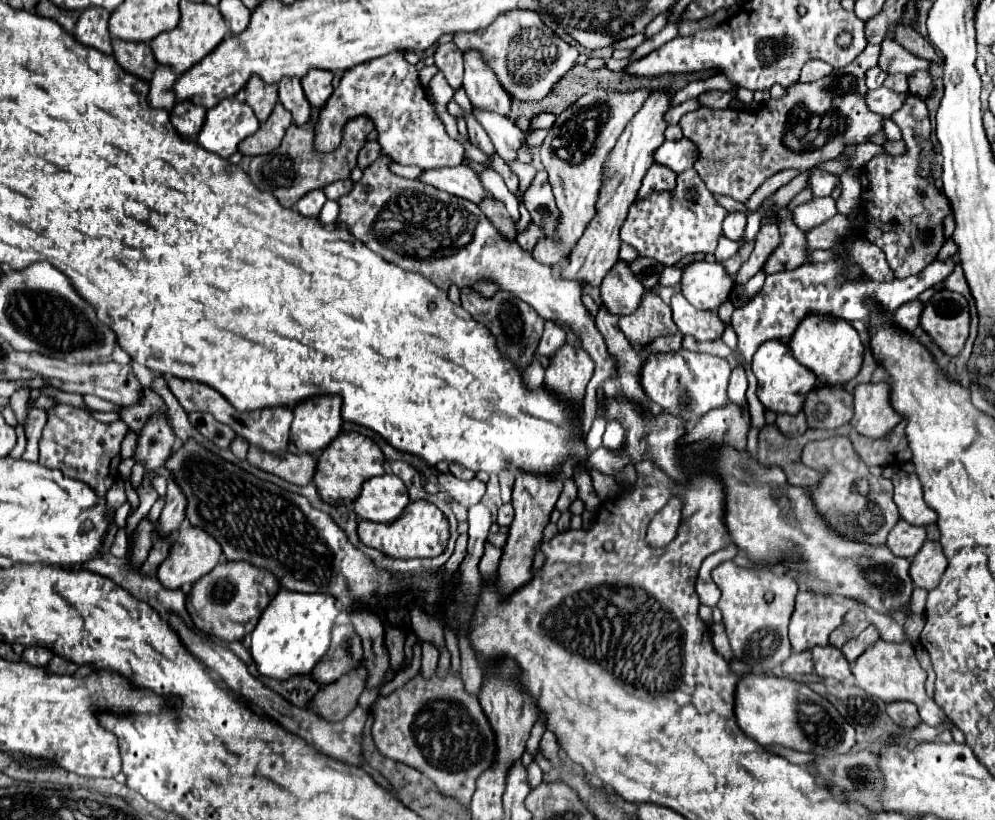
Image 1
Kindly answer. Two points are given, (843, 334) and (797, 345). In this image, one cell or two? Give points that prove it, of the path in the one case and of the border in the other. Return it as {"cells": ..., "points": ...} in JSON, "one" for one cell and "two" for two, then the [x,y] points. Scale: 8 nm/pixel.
{"cells":"one","points":[[815,342]]}

